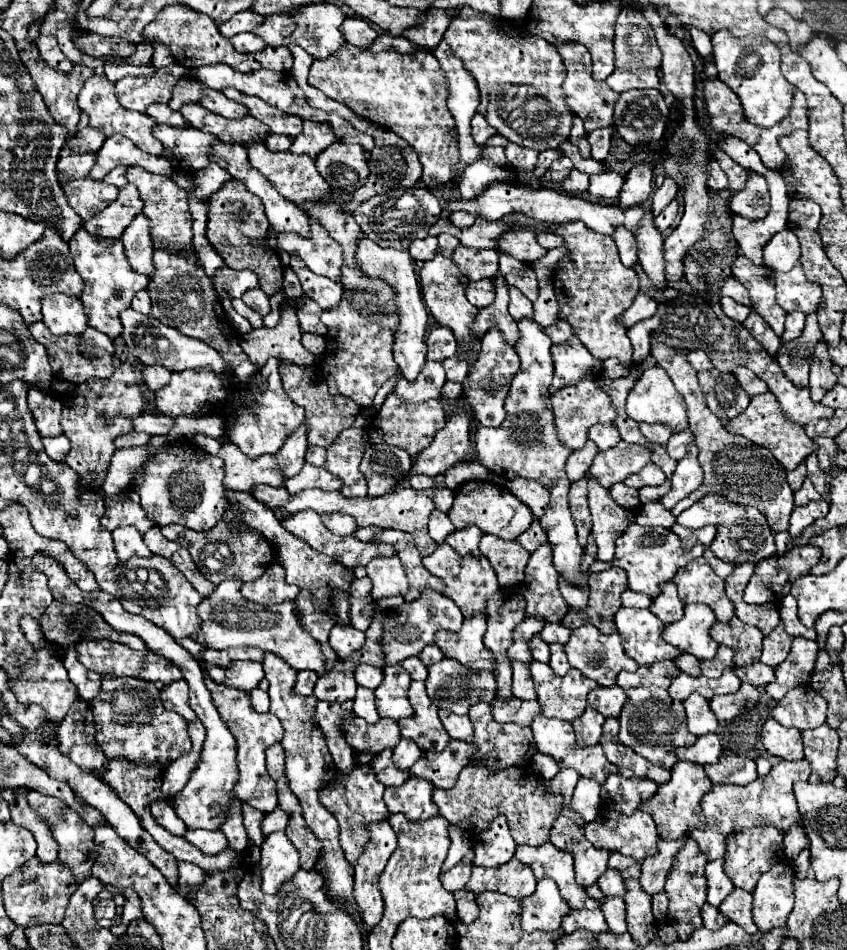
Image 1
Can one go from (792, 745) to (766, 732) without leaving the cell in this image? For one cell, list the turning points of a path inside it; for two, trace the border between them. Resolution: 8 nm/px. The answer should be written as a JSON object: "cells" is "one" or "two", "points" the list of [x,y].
{"cells":"one","points":[[779,737]]}

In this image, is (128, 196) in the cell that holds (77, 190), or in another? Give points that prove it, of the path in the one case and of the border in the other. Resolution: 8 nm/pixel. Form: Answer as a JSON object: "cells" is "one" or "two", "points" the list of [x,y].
{"cells":"two","points":[[82,222],[87,222],[90,218],[98,215],[98,212],[103,211],[105,207],[114,203],[118,199],[119,189]]}

